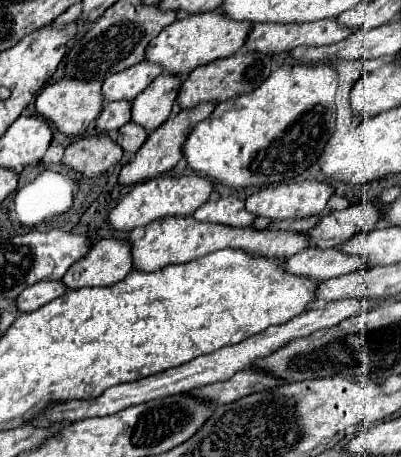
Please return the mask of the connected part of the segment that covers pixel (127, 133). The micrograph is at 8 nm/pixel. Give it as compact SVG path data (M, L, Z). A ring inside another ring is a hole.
M128 122L128 124L124 124L124 126L118 130L116 142L118 142L118 146L120 146L124 152L134 154L134 152L144 144L146 136L148 136L148 134L146 134L146 130L142 130L142 126Z

